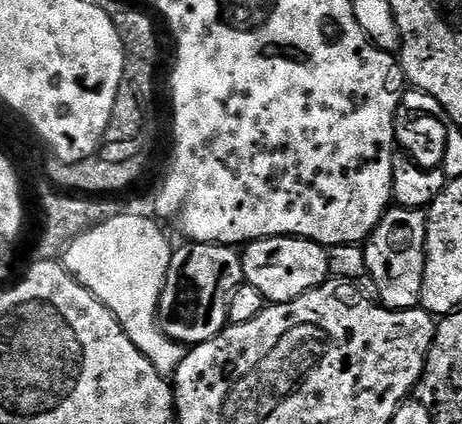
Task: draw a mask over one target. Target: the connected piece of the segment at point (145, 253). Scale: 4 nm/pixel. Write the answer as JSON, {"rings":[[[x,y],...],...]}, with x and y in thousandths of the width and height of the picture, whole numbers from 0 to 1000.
{"rings":[[[251,500],[236,519],[160,561],[136,597],[132,618],[145,644],[162,653],[203,703],[219,708],[219,717],[227,717],[236,736],[245,736],[271,792],[279,792],[279,802],[297,811],[297,830],[305,830],[305,840],[314,840],[314,849],[323,849],[323,858],[331,858],[344,882],[370,887],[392,858],[400,833],[398,818],[361,797],[344,769],[344,710],[366,642],[374,578],[361,564],[359,547],[342,533],[346,526],[333,512],[327,514],[316,514],[310,505]]]}

